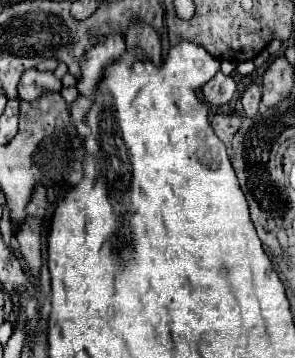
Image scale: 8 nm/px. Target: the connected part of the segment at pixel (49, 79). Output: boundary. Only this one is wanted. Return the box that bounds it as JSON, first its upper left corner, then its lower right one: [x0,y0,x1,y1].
[19,70,61,102]

